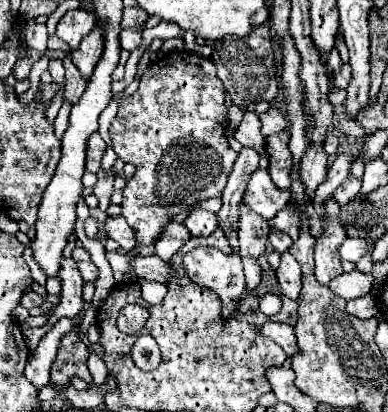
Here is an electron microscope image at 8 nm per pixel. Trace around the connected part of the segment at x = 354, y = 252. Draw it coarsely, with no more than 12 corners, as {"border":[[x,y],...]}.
{"border":[[346,237],[338,253],[356,263],[366,253],[364,239]]}

